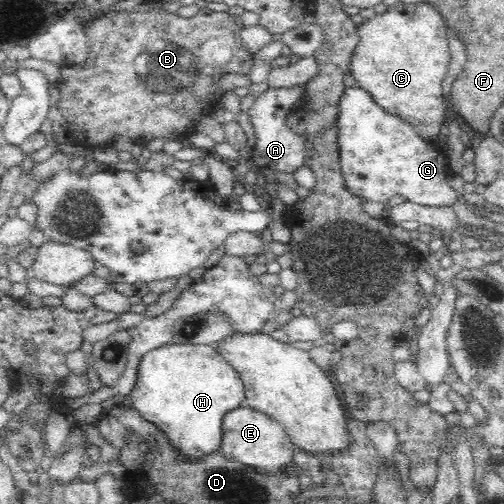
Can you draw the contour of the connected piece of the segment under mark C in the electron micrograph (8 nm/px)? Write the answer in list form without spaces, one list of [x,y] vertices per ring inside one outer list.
[[[428,1],[413,4],[398,3],[398,6],[389,6],[383,14],[376,14],[373,18],[363,20],[362,24],[358,25],[358,34],[359,43],[349,64],[355,84],[372,93],[376,104],[384,108],[388,114],[408,123],[422,140],[433,142],[434,136],[445,132],[442,80],[450,64],[448,42],[446,42],[446,18],[440,14],[436,5]]]

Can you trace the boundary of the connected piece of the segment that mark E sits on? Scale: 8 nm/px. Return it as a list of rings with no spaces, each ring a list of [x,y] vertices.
[[[244,405],[228,412],[222,420],[222,428],[219,451],[228,460],[252,467],[264,476],[280,476],[284,468],[293,462],[295,447],[285,435],[281,424],[249,406]]]

